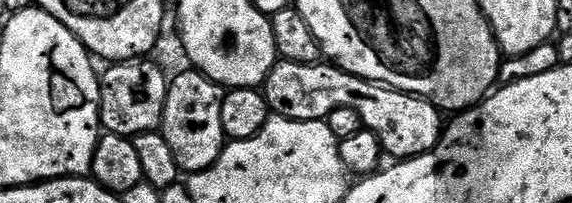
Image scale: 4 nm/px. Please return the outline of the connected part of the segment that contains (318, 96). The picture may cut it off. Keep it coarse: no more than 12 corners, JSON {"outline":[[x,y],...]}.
{"outline":[[278,60],[270,110],[350,109],[393,159],[430,153],[442,110],[333,63]]}

